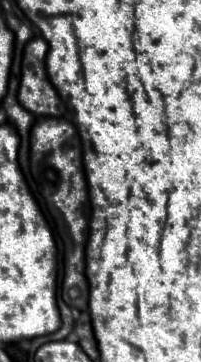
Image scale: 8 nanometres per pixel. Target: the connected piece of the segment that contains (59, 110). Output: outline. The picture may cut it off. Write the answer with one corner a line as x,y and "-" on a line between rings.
41,36
27,42
21,64
21,84
17,100
35,116
65,116
67,106
47,78
47,50
49,46

